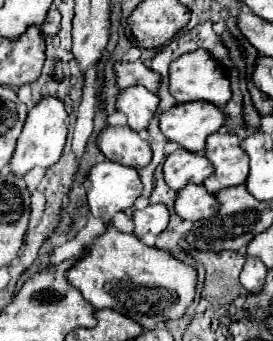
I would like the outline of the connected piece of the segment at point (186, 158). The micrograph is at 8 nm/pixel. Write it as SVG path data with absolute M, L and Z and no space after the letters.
M184 148L174 150L164 162L164 180L172 190L186 184L202 184L212 174L212 164L202 154L192 154Z

